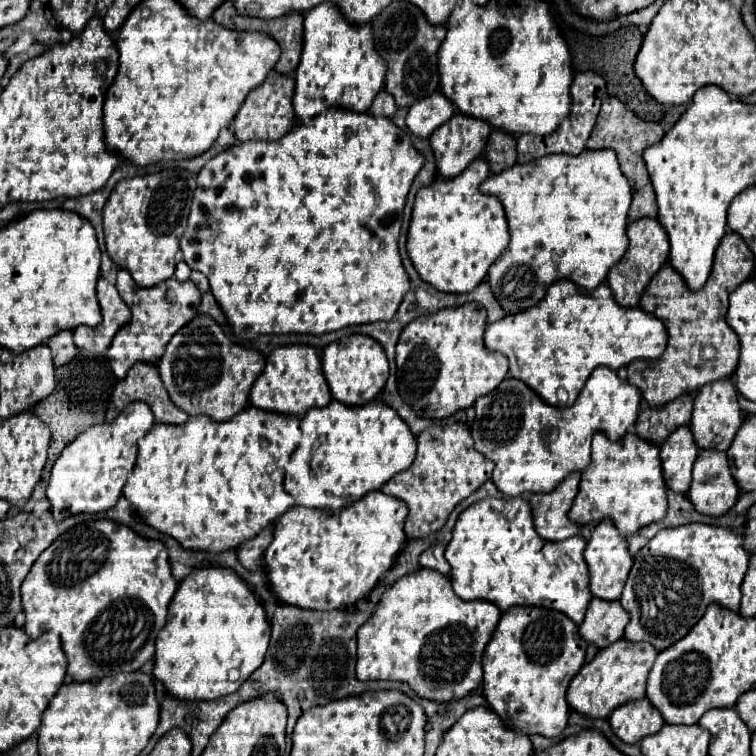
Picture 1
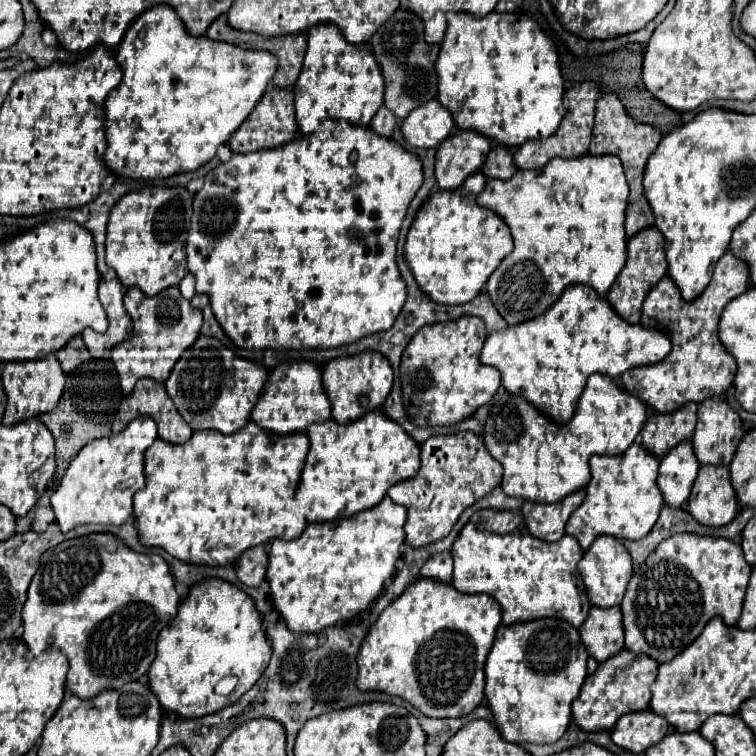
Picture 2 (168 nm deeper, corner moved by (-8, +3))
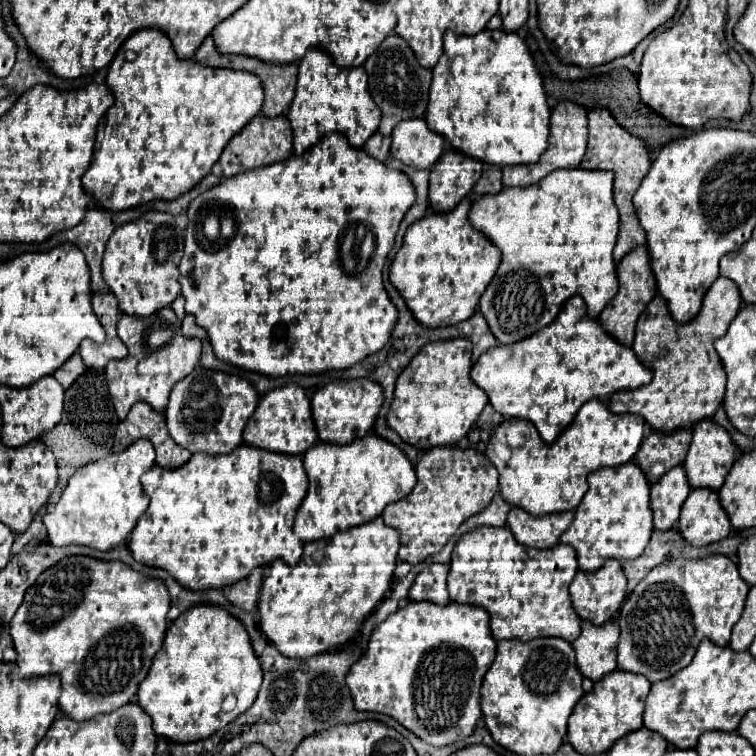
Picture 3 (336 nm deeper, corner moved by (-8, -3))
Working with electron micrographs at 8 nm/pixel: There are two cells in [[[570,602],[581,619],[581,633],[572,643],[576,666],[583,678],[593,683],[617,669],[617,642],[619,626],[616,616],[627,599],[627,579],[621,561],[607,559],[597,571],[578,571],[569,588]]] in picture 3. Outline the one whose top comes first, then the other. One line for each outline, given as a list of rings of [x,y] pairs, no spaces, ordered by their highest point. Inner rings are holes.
[[[607,559],[597,571],[578,571],[569,588],[570,602],[581,620],[591,625],[603,625],[616,619],[621,605],[627,599],[627,579],[622,572],[621,561]]]
[[[616,619],[603,625],[591,625],[581,620],[581,633],[572,643],[576,666],[583,678],[593,683],[617,669],[619,626]]]

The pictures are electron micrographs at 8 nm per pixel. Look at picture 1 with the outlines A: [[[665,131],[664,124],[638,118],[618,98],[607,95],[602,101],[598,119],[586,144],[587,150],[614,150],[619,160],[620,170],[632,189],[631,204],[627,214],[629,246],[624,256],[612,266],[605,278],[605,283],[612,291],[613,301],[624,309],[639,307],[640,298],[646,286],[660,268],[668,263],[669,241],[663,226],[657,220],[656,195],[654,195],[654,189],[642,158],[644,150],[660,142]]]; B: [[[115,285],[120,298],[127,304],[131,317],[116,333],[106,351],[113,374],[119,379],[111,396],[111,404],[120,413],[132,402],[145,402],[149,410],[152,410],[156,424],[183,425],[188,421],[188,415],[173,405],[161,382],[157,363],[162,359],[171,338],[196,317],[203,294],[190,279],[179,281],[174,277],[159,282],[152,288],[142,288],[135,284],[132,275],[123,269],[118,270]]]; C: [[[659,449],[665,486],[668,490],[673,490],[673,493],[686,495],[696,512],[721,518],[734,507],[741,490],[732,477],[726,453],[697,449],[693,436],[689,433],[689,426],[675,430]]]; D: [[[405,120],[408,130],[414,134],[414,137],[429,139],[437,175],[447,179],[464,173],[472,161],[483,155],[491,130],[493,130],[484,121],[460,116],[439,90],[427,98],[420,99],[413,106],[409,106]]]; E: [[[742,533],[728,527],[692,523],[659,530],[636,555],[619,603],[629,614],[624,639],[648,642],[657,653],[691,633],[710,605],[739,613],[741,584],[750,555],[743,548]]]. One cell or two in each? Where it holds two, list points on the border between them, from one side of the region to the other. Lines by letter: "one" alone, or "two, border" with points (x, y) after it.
A: two, border (656, 219), (654, 217), (640, 217), (629, 222)
B: two, border (156, 365), (137, 362), (119, 380)
C: two, border (699, 449), (692, 464), (691, 477), (686, 494)
D: two, border (456, 112), (440, 125), (430, 135), (429, 139)
E: one

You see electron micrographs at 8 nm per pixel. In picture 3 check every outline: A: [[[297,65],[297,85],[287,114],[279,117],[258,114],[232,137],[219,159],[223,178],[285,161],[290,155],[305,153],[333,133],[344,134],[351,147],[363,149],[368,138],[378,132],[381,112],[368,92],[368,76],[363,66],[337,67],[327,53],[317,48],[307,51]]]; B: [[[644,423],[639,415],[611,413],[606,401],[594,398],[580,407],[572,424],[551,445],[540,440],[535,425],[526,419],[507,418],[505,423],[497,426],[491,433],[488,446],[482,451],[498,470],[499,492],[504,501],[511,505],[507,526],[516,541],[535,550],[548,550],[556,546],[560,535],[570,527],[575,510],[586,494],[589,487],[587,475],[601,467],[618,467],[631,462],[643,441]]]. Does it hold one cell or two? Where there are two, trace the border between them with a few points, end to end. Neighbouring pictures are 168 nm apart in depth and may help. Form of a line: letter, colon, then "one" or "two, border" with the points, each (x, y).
A: two, border (285, 115), (291, 129), (292, 154)
B: two, border (511, 506), (523, 508), (533, 516), (566, 510), (574, 512)

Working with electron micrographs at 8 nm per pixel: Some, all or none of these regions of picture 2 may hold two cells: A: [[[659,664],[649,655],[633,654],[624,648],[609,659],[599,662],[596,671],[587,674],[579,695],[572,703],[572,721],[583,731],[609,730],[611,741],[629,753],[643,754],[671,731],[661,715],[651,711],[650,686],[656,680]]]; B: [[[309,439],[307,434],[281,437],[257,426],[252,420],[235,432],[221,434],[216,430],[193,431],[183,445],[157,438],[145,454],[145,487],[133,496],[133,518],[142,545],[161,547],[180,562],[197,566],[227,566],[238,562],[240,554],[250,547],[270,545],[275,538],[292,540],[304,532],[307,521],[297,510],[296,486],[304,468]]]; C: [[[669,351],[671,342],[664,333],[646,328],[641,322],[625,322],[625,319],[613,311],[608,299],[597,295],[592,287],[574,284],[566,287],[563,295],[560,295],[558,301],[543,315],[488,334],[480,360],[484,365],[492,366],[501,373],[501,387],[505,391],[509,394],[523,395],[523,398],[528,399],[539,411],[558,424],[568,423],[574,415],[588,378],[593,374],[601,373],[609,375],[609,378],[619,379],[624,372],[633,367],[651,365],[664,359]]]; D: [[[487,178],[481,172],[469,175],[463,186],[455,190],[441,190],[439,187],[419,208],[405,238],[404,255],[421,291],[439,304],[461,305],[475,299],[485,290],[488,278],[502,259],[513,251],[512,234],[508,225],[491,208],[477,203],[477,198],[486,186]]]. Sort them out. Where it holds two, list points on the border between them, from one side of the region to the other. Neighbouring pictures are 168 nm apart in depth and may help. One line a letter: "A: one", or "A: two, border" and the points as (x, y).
A: two, border (649, 708), (633, 710), (623, 714), (609, 730)
B: one
C: one
D: one

